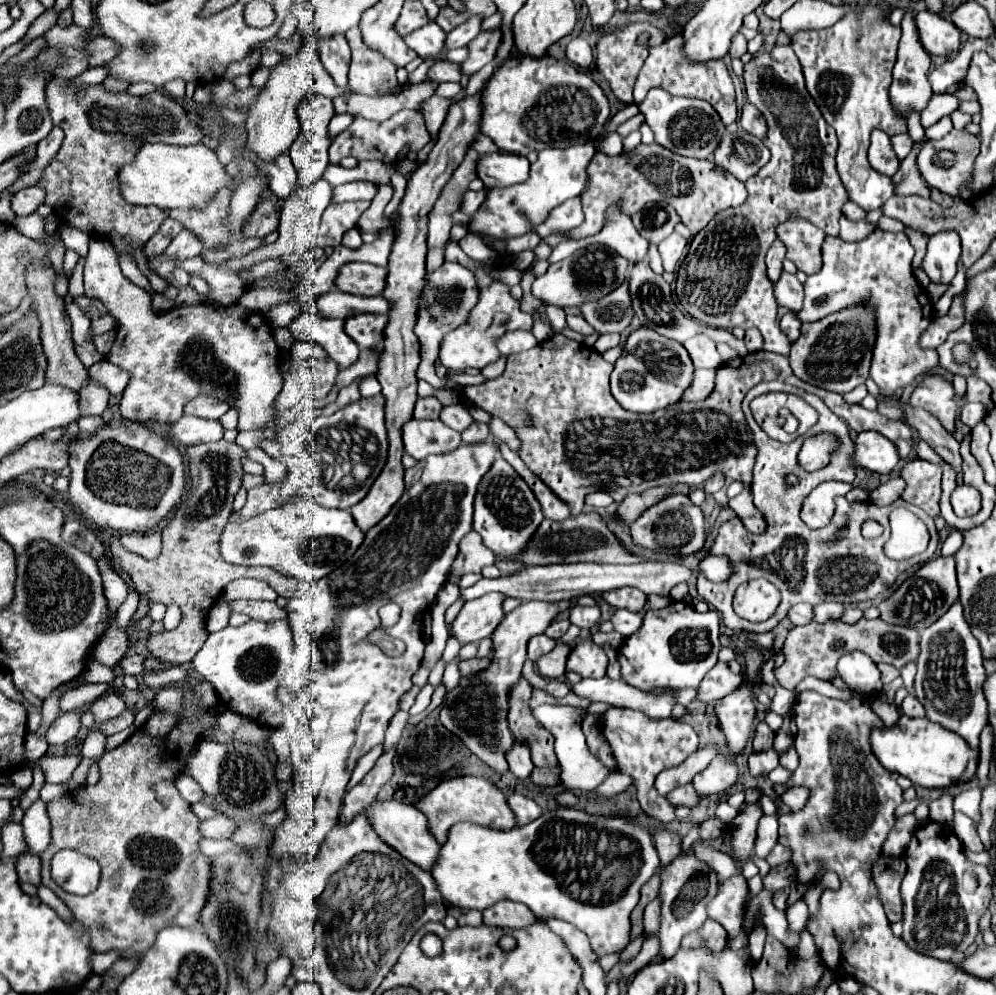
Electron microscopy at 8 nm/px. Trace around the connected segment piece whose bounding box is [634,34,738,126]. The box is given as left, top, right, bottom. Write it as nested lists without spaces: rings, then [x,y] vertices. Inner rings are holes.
[[[676,34],[672,38],[666,38],[662,44],[650,48],[650,56],[646,58],[636,86],[634,86],[634,102],[640,104],[650,88],[662,88],[674,96],[686,96],[686,98],[700,98],[712,104],[712,108],[720,114],[722,122],[728,126],[736,120],[736,98],[734,98],[734,84],[730,78],[730,72],[724,64],[724,60],[710,60],[710,62],[690,62],[684,54],[684,36]]]

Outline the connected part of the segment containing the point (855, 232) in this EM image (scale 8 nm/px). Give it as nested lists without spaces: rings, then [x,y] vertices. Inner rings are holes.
[[[840,218],[840,238],[846,242],[856,242],[866,238],[870,232],[874,232],[878,228],[878,224],[868,222],[868,220],[848,220],[848,218]]]

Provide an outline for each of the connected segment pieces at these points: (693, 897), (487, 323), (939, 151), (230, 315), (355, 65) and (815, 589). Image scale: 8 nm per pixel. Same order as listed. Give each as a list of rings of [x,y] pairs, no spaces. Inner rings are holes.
[[[690,848],[686,854],[678,854],[670,864],[660,868],[660,930],[654,934],[660,938],[660,954],[664,958],[670,958],[678,952],[680,942],[686,934],[702,928],[702,924],[708,920],[706,906],[714,894],[718,894],[718,876],[714,870],[710,870],[704,862],[700,862]]]
[[[448,240],[448,244],[446,244],[446,260],[460,262],[462,266],[466,266],[474,272],[474,276],[478,280],[478,288],[480,288],[480,300],[474,306],[474,310],[470,310],[468,320],[444,336],[442,346],[440,346],[440,360],[452,372],[464,372],[466,368],[478,368],[480,370],[480,368],[484,368],[484,366],[488,366],[500,358],[500,352],[496,348],[498,338],[502,338],[510,330],[518,330],[518,328],[530,330],[534,320],[530,314],[520,310],[520,302],[514,300],[510,294],[510,286],[492,280],[482,270],[482,264],[470,260],[464,252],[460,252],[460,248],[454,244],[454,240]]]
[[[952,130],[944,138],[940,138],[940,140],[928,140],[924,144],[924,148],[918,154],[918,160],[920,160],[918,168],[920,168],[924,180],[928,182],[930,188],[938,188],[944,194],[956,196],[958,188],[966,180],[970,180],[970,176],[972,176],[974,160],[978,156],[978,150],[980,150],[978,136],[972,136],[966,130]]]
[[[100,238],[90,240],[90,252],[86,256],[86,266],[84,266],[84,290],[86,296],[102,300],[108,312],[118,322],[116,342],[110,354],[106,356],[106,360],[132,374],[132,380],[126,386],[120,400],[122,418],[134,422],[172,424],[178,418],[182,418],[184,404],[196,398],[198,394],[218,396],[220,400],[236,408],[240,412],[238,430],[258,430],[274,418],[276,396],[282,390],[282,378],[280,378],[282,372],[278,364],[278,346],[274,336],[270,334],[272,328],[266,326],[264,318],[260,318],[258,312],[246,310],[242,306],[218,308],[218,306],[198,304],[198,306],[180,306],[164,314],[156,314],[150,308],[150,294],[134,286],[130,280],[126,280],[126,276],[120,272],[116,250],[112,248],[112,244]]]
[[[358,28],[348,30],[346,40],[351,49],[348,88],[352,92],[378,94],[390,92],[394,86],[398,86],[394,62],[364,44]]]
[[[762,382],[758,386],[754,386],[744,402],[742,402],[742,408],[744,408],[744,414],[746,414],[746,422],[752,430],[752,436],[754,436],[754,446],[758,450],[756,454],[756,462],[754,462],[754,480],[751,483],[751,493],[754,496],[754,506],[762,512],[764,520],[766,520],[766,530],[762,534],[752,534],[746,530],[746,526],[742,522],[738,522],[740,518],[732,518],[728,520],[726,524],[722,524],[720,532],[718,532],[718,538],[712,542],[710,546],[710,554],[726,554],[730,561],[734,564],[734,578],[726,582],[726,586],[716,586],[716,582],[710,582],[706,580],[704,576],[698,576],[698,594],[710,604],[714,606],[720,616],[722,616],[722,622],[732,628],[732,630],[752,630],[752,632],[770,632],[784,616],[786,612],[794,606],[794,604],[800,604],[800,602],[806,602],[806,604],[820,604],[820,602],[862,602],[862,600],[874,600],[886,586],[890,586],[900,572],[904,572],[908,566],[912,566],[912,562],[926,562],[934,556],[936,552],[936,546],[938,546],[938,532],[936,532],[936,526],[934,526],[934,518],[930,518],[928,514],[924,514],[920,508],[908,504],[908,502],[894,502],[892,508],[878,508],[870,502],[866,504],[858,504],[858,506],[850,506],[848,502],[840,502],[836,504],[836,510],[830,520],[828,526],[820,528],[820,530],[810,530],[806,528],[806,524],[800,520],[800,508],[802,508],[802,498],[806,498],[810,494],[810,490],[814,490],[820,482],[824,480],[835,480],[842,482],[852,482],[856,478],[856,468],[852,464],[852,454],[854,454],[854,442],[850,438],[850,428],[846,428],[846,422],[842,422],[842,418],[838,418],[834,412],[830,412],[824,402],[820,402],[816,398],[816,406],[818,408],[819,419],[816,426],[812,430],[808,430],[808,436],[812,434],[818,434],[821,432],[831,432],[835,434],[840,440],[842,440],[842,446],[838,450],[838,454],[832,456],[830,464],[824,468],[824,470],[818,470],[818,472],[806,472],[800,468],[798,460],[796,460],[796,452],[800,450],[804,438],[796,438],[790,444],[782,444],[776,440],[772,440],[758,424],[756,420],[752,418],[752,412],[750,412],[750,400],[760,396],[760,394],[766,394],[766,392],[778,392],[778,382]],[[788,474],[796,474],[798,476],[798,482],[794,486],[788,486],[786,484],[786,476]],[[898,506],[904,506],[908,508],[910,512],[914,512],[930,530],[930,544],[926,548],[926,552],[922,552],[920,556],[914,556],[910,560],[890,560],[886,554],[884,554],[884,542],[888,540],[888,514],[898,508]],[[868,518],[874,518],[878,520],[882,526],[884,526],[884,536],[882,538],[876,538],[876,540],[866,540],[862,534],[860,534],[860,528],[864,524],[864,520]],[[848,524],[848,534],[844,540],[832,544],[830,540],[834,538],[834,532]],[[786,550],[802,550],[802,566],[786,566],[782,562],[782,554],[786,554]],[[752,578],[766,578],[770,580],[774,586],[778,586],[778,590],[782,592],[782,602],[774,614],[774,618],[768,618],[766,622],[760,622],[760,624],[752,624],[752,622],[746,622],[742,618],[738,618],[732,610],[732,596],[736,592],[736,588],[746,582],[746,580],[752,580]]]

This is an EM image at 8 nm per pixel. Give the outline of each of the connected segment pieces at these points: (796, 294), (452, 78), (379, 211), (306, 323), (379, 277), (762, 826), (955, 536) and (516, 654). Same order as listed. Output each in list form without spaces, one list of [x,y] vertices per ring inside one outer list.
[[[782,272],[778,282],[774,282],[774,296],[778,306],[786,306],[792,312],[802,308],[802,298],[804,298],[804,286],[794,274]]]
[[[436,62],[428,68],[426,72],[426,80],[434,82],[434,84],[442,84],[442,82],[460,82],[460,66],[454,62]]]
[[[382,184],[378,186],[378,194],[372,200],[372,206],[364,212],[364,216],[358,222],[360,232],[370,232],[370,234],[382,234],[386,230],[392,230],[392,222],[384,216],[384,208],[392,198],[392,186]]]
[[[310,304],[304,306],[300,316],[288,324],[288,330],[296,340],[318,342],[340,368],[348,368],[358,360],[360,350],[344,332],[344,320],[322,318]]]
[[[350,262],[342,266],[336,288],[358,296],[380,296],[386,288],[386,268],[362,262]]]
[[[762,816],[758,822],[758,836],[756,836],[756,850],[758,858],[766,858],[770,850],[778,842],[778,816]]]
[[[954,530],[954,532],[946,538],[946,542],[944,542],[944,546],[942,546],[942,554],[944,554],[944,556],[954,554],[960,546],[962,546],[962,532],[960,532],[960,530]]]
[[[530,600],[522,602],[516,610],[508,612],[506,618],[500,622],[498,630],[494,630],[494,656],[492,664],[482,670],[476,676],[462,678],[458,688],[452,690],[446,696],[446,702],[440,712],[440,722],[452,730],[456,736],[462,738],[462,742],[490,768],[496,772],[506,772],[508,764],[504,758],[504,752],[512,746],[514,736],[508,728],[508,690],[514,682],[520,680],[522,666],[526,660],[526,644],[532,636],[542,634],[546,626],[564,610],[572,606],[572,600],[566,602],[542,602],[542,600]]]

